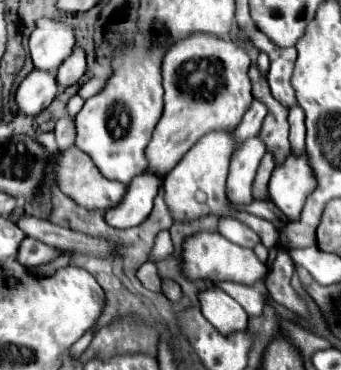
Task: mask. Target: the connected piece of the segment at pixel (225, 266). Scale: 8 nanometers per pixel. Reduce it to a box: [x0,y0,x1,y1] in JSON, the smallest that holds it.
[184,233,268,285]

